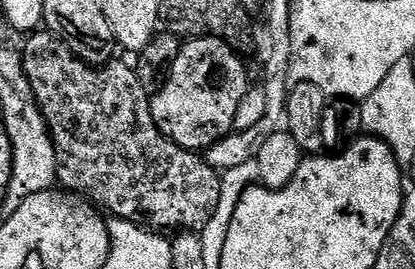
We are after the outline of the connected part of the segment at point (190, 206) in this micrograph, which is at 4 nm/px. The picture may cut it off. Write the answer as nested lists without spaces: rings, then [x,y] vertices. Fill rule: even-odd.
[[[47,30],[36,31],[26,40],[27,45],[22,45],[21,51],[27,75],[37,93],[39,111],[47,121],[55,144],[58,183],[66,191],[90,200],[104,213],[153,232],[175,234],[180,230],[206,228],[217,210],[217,202],[221,202],[220,173],[211,168],[200,153],[177,146],[161,131],[153,120],[151,96],[141,86],[138,71],[120,62],[106,66],[86,64],[69,50],[66,42]]]

